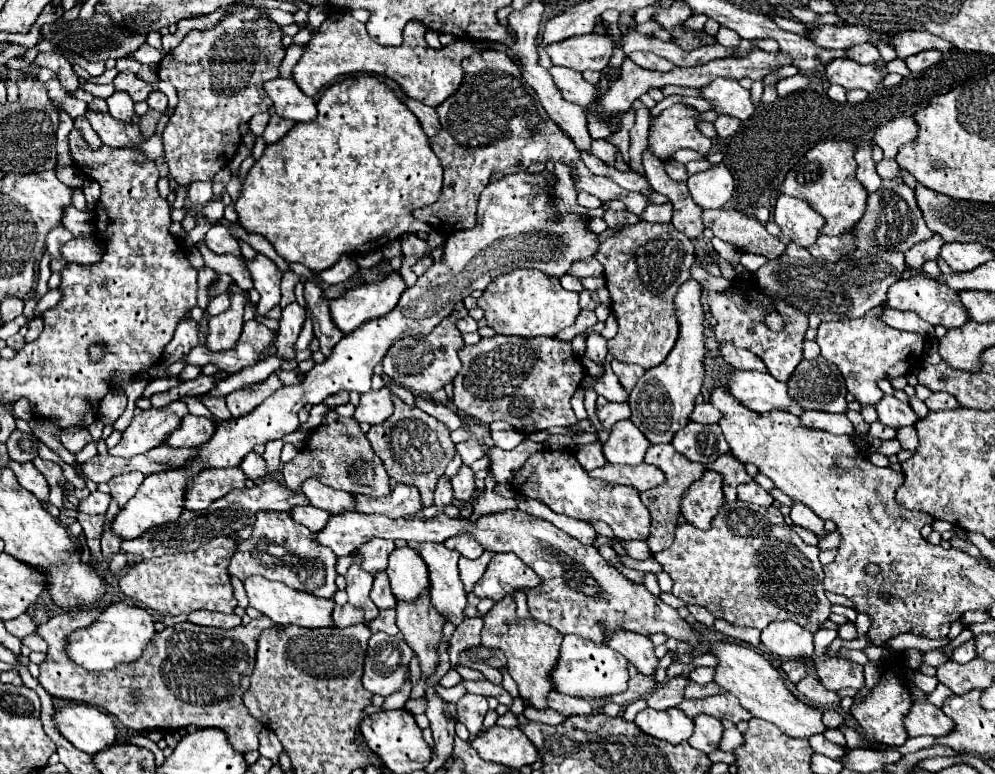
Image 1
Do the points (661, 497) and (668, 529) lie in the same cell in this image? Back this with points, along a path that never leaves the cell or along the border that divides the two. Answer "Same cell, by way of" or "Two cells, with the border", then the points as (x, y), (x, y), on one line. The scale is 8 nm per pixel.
Same cell, by way of (664, 513)

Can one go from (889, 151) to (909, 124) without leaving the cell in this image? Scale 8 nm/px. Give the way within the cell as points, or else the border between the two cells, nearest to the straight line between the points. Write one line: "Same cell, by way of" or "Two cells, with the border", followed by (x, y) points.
Same cell, by way of (893, 135)

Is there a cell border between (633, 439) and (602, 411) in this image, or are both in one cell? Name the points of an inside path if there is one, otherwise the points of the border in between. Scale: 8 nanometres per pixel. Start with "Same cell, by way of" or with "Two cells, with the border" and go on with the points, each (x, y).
Two cells, with the border (609, 433), (611, 433), (613, 426), (617, 422), (620, 422), (621, 420), (630, 419)

